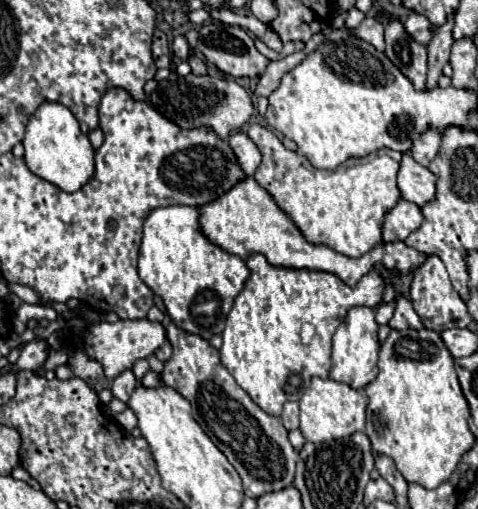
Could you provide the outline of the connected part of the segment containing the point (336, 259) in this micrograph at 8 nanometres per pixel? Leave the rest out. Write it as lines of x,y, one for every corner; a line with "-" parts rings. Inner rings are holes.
247,177
247,181
239,181
235,189
229,189
227,193
223,193
223,197
217,197
215,201
211,201
211,205
201,205
199,229
213,245
241,259
247,259
247,255
253,255
253,253
261,253
267,257
271,265
329,271
339,275
347,285
355,285
365,273
369,273
377,265
383,265
387,269
397,269
401,273
409,273
423,263
423,255
407,247
403,241
381,243
359,259
345,257
325,245
307,243
301,231
293,225
293,221
277,207
273,197
253,177

